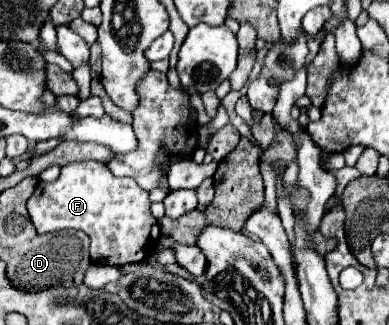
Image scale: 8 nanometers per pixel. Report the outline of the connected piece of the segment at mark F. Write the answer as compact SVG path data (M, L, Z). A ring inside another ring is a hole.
M96 160L64 164L56 182L38 182L28 200L28 212L40 234L62 228L84 230L92 240L90 256L98 264L126 266L144 262L152 254L152 244L156 250L156 242L160 240L160 226L156 218L152 222L148 192L132 178L114 176L108 166Z

